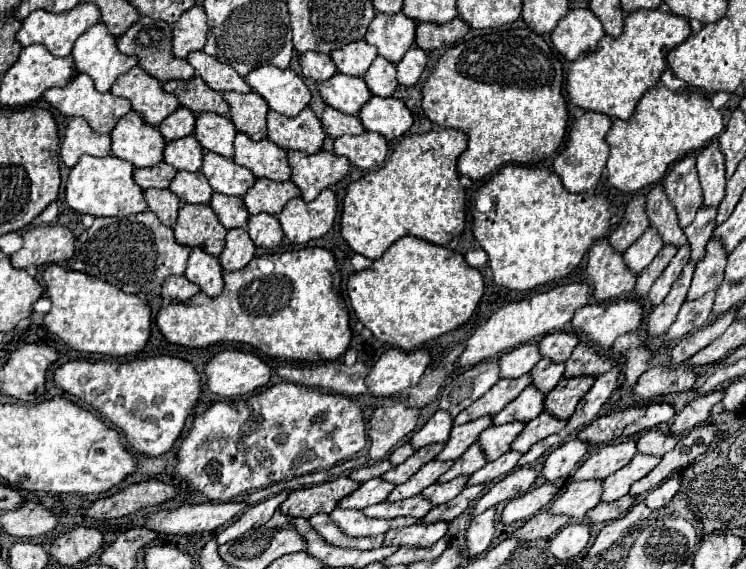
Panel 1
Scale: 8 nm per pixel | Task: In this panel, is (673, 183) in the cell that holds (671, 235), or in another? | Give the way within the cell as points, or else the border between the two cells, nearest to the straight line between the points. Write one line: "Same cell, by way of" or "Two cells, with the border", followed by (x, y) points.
Two cells, with the border (661, 184), (664, 193), (668, 198), (668, 201), (676, 210), (678, 223), (680, 224), (680, 227), (684, 230)

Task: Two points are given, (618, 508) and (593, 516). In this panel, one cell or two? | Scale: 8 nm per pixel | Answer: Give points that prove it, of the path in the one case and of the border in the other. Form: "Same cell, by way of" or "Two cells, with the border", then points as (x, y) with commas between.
Same cell, by way of (605, 515)

